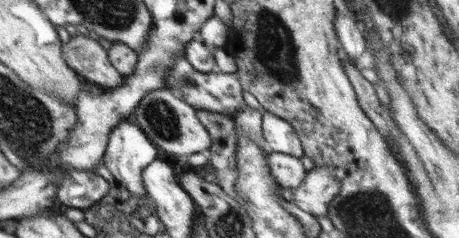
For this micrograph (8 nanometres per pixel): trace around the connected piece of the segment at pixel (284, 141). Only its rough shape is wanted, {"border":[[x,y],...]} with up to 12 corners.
{"border":[[266,112],[269,151],[304,156],[301,139],[283,118]]}

